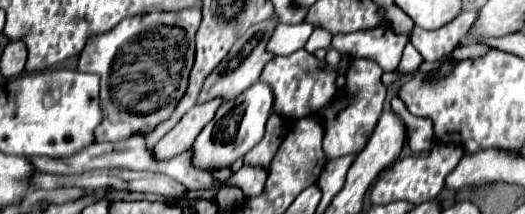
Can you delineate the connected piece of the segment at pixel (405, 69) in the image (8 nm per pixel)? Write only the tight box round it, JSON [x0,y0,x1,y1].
[399,41,423,75]

